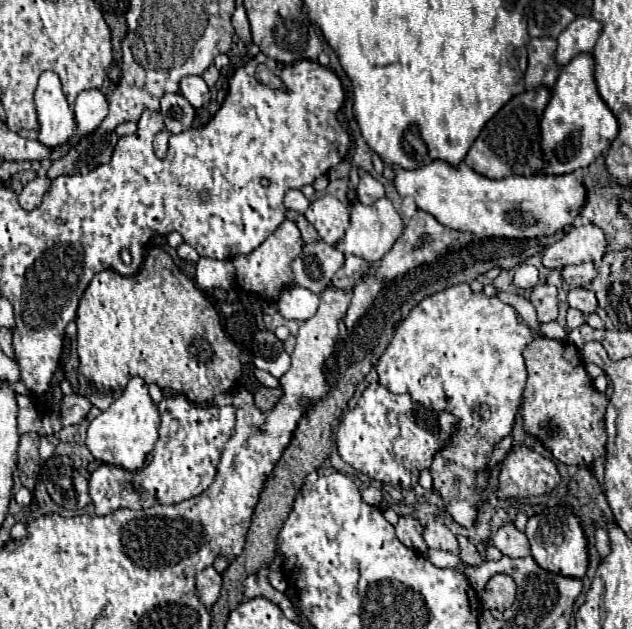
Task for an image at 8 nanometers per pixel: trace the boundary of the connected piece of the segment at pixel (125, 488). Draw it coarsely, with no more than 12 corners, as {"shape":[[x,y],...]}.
{"shape":[[164,397],[152,461],[90,475],[96,515],[198,497],[234,405]]}

